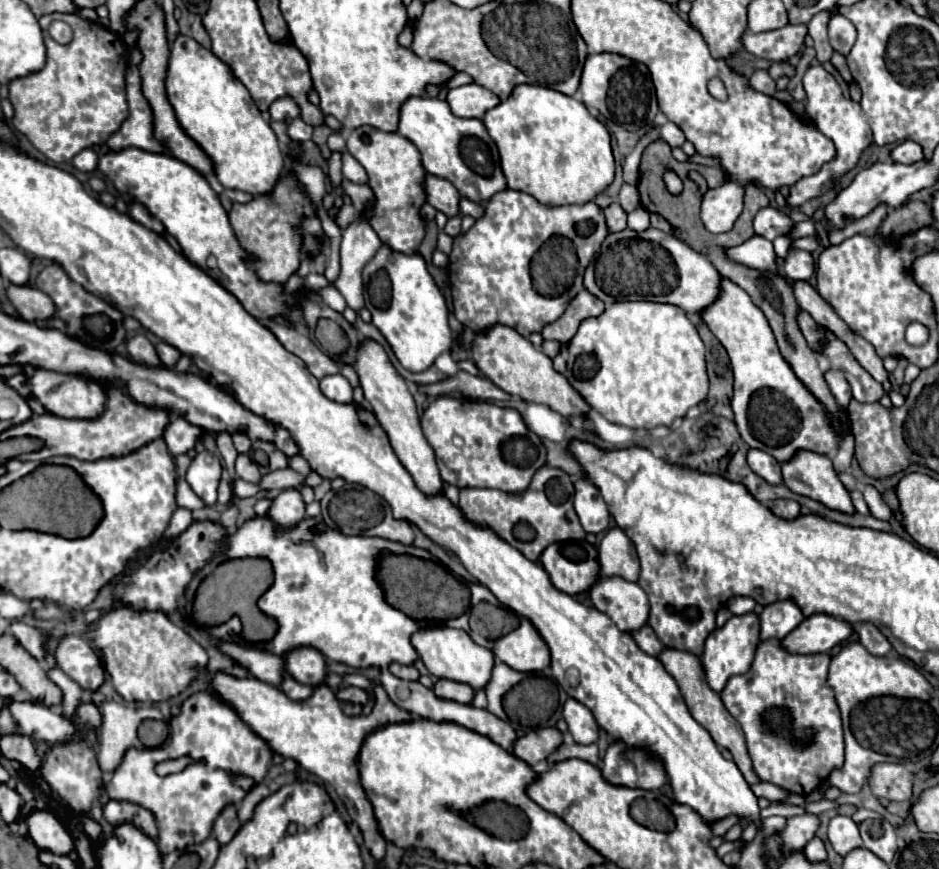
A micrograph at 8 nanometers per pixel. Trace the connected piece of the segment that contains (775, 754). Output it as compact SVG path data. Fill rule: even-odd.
M761 641L761 643L759 643L759 647L757 647L757 653L755 653L755 659L753 659L753 665L751 665L751 669L749 669L749 671L747 671L747 673L743 673L743 675L733 675L733 677L731 677L731 679L729 679L729 681L727 681L727 685L725 685L725 689L723 689L723 691L721 691L721 699L723 699L723 705L725 705L725 707L727 707L727 711L729 711L729 713L731 713L731 715L733 715L733 717L735 717L735 719L737 719L737 721L739 721L739 725L741 725L741 727L743 727L743 733L745 733L745 737L747 737L747 747L749 747L749 755L751 755L751 759L753 759L753 767L755 767L755 771L757 771L757 775L759 775L759 779L761 779L761 781L769 781L769 783L775 783L775 785L779 785L779 787L783 787L783 789L787 789L787 791L789 791L789 793L797 793L797 795L809 795L809 793L811 793L811 791L813 791L813 789L815 789L815 787L819 787L819 785L821 785L821 783L823 783L823 781L825 781L825 779L827 779L827 777L829 777L829 773L831 773L831 771L833 771L833 769L837 769L837 767L841 767L841 765L843 765L843 753L845 753L845 745L843 745L843 729L841 729L841 715L839 715L839 707L837 707L837 701L835 701L835 693L833 693L833 689L829 689L829 685L827 685L827 669L829 669L829 661L831 661L831 657L829 657L829 655L827 655L827 653L817 653L817 655L797 655L797 653L789 653L789 651L787 651L787 649L785 649L785 647L783 647L783 645L781 645L781 641ZM781 709L783 709L783 710L786 710L786 711L787 711L787 713L788 713L788 714L789 714L789 715L790 715L790 716L793 716L793 717L792 717L792 719L793 719L793 721L792 721L792 720L791 720L791 721L790 721L790 725L789 725L789 730L790 730L790 732L791 732L791 733L792 733L792 735L793 735L793 736L794 736L794 740L793 740L793 741L791 741L791 740L789 740L789 739L787 739L787 738L786 738L786 737L785 737L785 736L784 736L784 734L783 734L783 731L766 731L766 730L764 730L764 728L763 728L763 721L762 721L762 715L763 715L763 713L765 713L765 712L766 712L766 711L769 711L769 713L765 713L765 721L767 721L767 727L771 727L771 729L785 729L785 727L787 727L787 723L789 723L789 715L787 715L787 713L785 713L785 711L781 711ZM799 736L806 736L806 737L807 737L807 738L808 738L808 739L809 739L809 742L808 742L808 743L807 743L807 744L805 744L805 745L804 745L804 746L801 746L801 747L797 747L797 746L796 746L796 745L795 745L795 742L796 742L796 740L797 740L797 739L798 739L798 737L799 737Z

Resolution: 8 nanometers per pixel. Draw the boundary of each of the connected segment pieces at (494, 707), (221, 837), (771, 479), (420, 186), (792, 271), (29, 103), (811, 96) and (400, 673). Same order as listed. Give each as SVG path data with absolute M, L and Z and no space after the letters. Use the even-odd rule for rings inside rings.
M495 659L493 675L491 675L489 683L485 685L485 695L487 695L487 701L489 701L489 707L487 707L487 709L489 709L493 715L497 715L499 719L503 719L503 721L507 721L507 717L505 717L501 699L503 699L503 695L505 695L513 685L517 685L521 679L525 679L525 673L515 671L515 669L511 669L509 665L505 665L503 661L497 661L497 659Z
M229 805L229 807L225 807L223 813L215 819L213 837L215 837L221 845L225 845L225 843L229 843L229 841L235 837L235 833L239 831L239 827L241 827L241 823L239 823L239 819L237 819L237 809L235 809L235 805Z
M751 449L747 453L747 463L767 483L771 483L771 485L781 485L783 483L781 463L775 457L769 457L769 453L759 451L759 449Z
M359 127L359 129L353 129L349 135L347 135L347 151L365 167L367 171L367 185L371 187L373 191L373 197L375 197L375 205L373 209L365 215L369 225L373 225L375 233L379 235L381 243L383 245L389 245L395 253L417 253L419 251L419 243L423 241L423 235L425 235L425 227L423 227L423 219L419 215L427 195L425 195L425 167L421 163L421 153L419 149L409 141L405 139L403 135L399 133L385 133L385 131L379 131L375 127Z
M789 249L784 260L783 272L791 283L795 281L809 281L815 273L815 259L809 251L803 249Z
M49 13L39 19L39 25L45 37L47 63L41 71L11 81L9 99L15 109L13 125L47 159L51 159L53 163L63 163L63 161L71 161L85 147L105 143L109 135L113 135L129 115L127 99L125 99L125 65L119 53L119 37L107 27L103 27L101 23L87 21L75 13ZM55 19L69 23L73 29L73 39L67 45L55 43L47 31L49 23Z
M821 65L807 67L803 75L803 89L807 93L805 113L811 117L811 123L815 125L817 131L821 131L825 137L831 137L831 141L835 143L837 155L833 157L833 161L827 161L815 175L803 177L791 187L791 193L787 197L789 207L799 207L807 201L807 197L821 197L825 191L831 191L835 187L835 181L839 181L845 173L849 173L859 163L859 157L863 155L863 151L873 143L873 133L861 113L861 105L851 99L845 99L839 83Z
M391 663L389 671L405 681L417 681L419 679L419 671L413 665L401 665L401 663Z

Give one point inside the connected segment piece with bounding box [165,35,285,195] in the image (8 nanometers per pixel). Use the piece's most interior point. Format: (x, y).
(213, 108)

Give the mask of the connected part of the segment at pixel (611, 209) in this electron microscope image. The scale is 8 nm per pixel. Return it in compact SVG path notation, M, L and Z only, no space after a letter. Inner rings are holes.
M613 203L605 209L605 221L607 221L609 233L617 233L627 227L627 213L621 209L619 203Z

